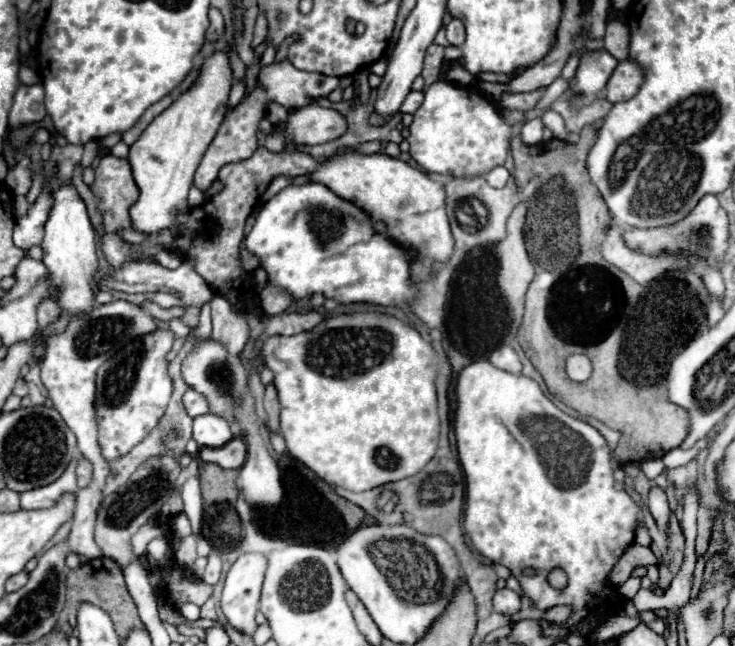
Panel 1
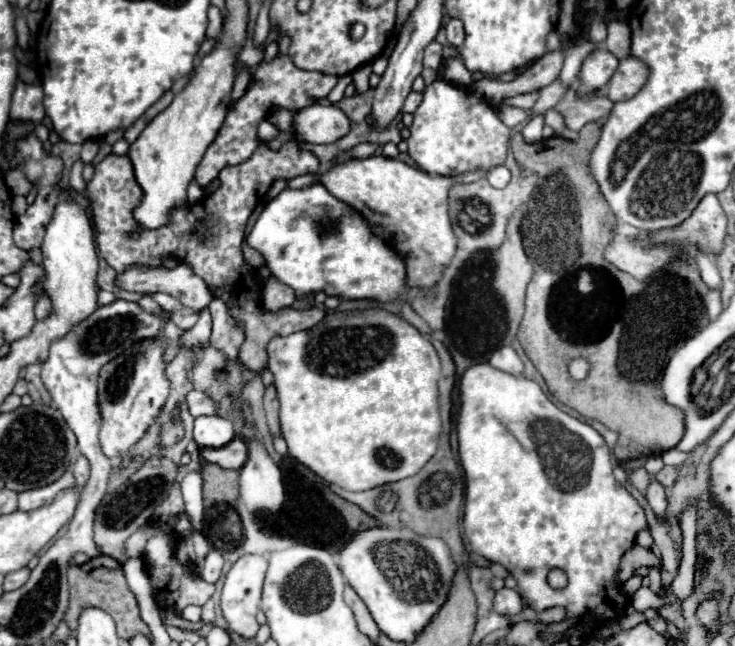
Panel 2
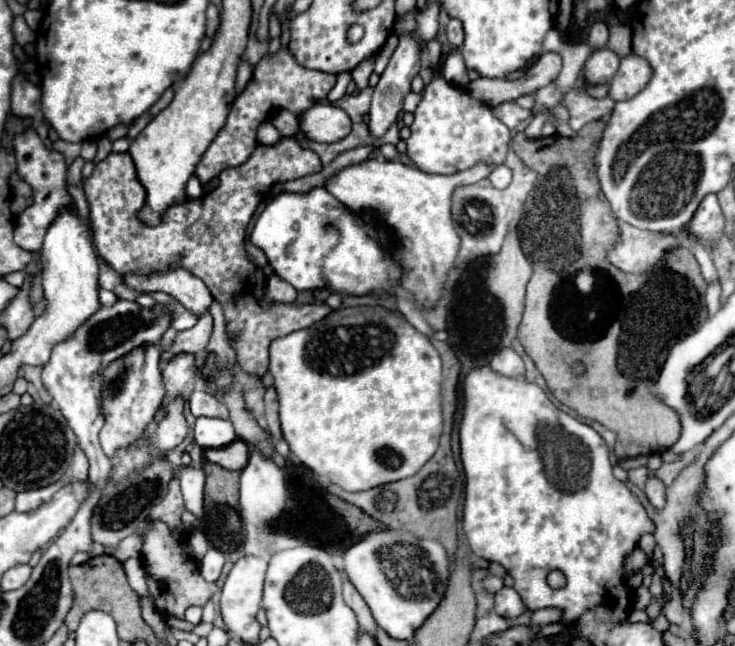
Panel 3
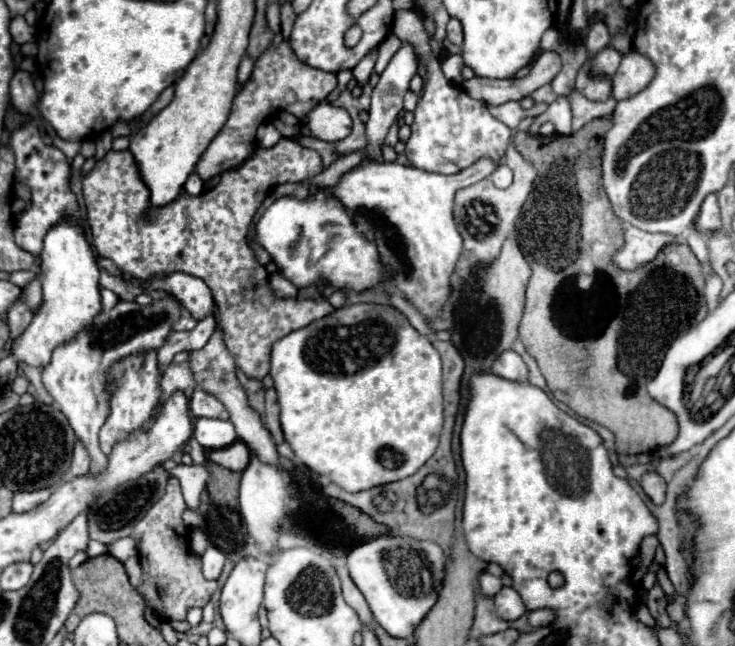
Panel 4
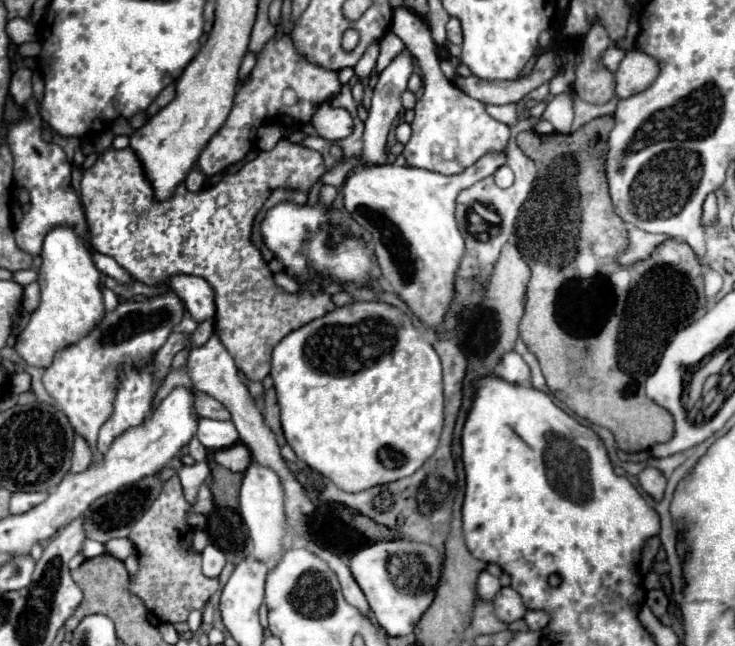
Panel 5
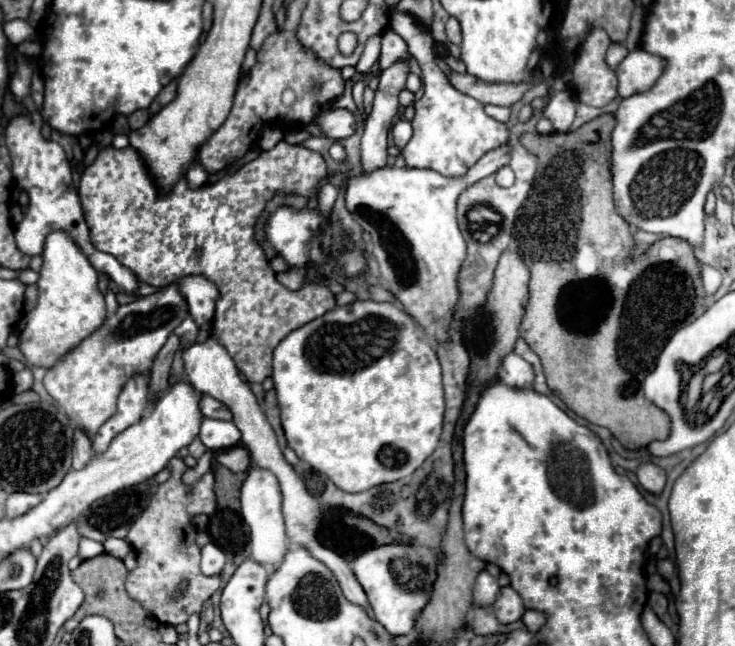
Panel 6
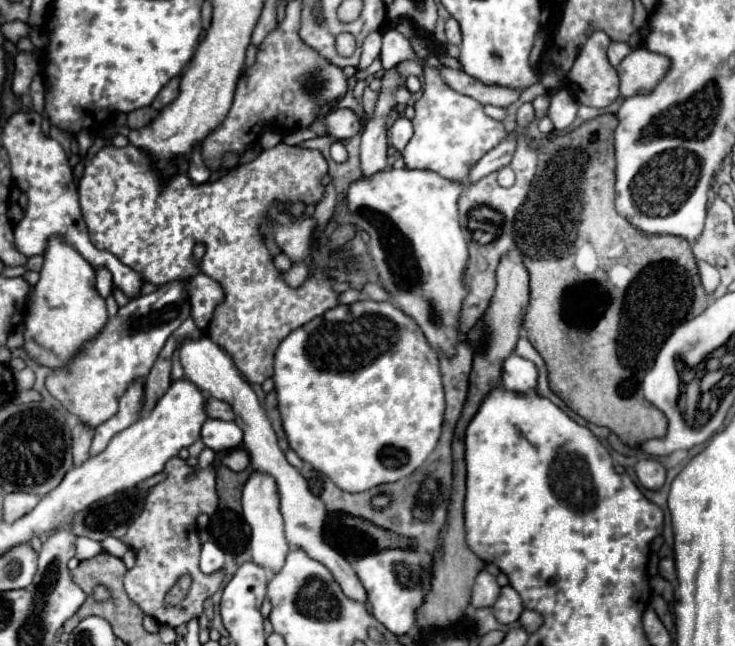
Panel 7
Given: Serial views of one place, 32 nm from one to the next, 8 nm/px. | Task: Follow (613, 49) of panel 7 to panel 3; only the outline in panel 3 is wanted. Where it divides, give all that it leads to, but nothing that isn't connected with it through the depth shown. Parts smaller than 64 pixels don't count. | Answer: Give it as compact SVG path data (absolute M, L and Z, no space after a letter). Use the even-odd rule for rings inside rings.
M600 48L592 52L588 62L584 64L586 84L606 84L618 70L618 64L620 64L620 58L610 48Z

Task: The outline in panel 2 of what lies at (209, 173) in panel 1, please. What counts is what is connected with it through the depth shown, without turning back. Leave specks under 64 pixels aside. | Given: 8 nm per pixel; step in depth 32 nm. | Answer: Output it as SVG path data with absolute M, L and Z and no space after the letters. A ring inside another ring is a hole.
M278 54L276 58L272 58L270 62L260 62L258 70L254 72L254 80L250 82L248 90L244 92L244 96L240 100L236 100L224 120L224 126L220 128L218 136L214 138L214 142L210 144L210 148L206 150L202 162L198 164L198 174L196 174L196 182L204 188L208 186L222 168L226 166L236 166L244 160L248 160L252 156L252 152L258 146L258 124L268 116L268 112L274 106L286 108L290 112L298 112L306 106L312 106L316 100L326 98L328 92L336 86L338 78L330 76L330 74L322 74L322 72L308 72L298 68L290 56L286 54Z

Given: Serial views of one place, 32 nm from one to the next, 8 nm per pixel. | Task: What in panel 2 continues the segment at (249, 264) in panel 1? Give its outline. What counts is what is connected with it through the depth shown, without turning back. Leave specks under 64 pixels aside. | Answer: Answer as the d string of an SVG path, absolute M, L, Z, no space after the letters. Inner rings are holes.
M246 244L246 248L244 248L244 258L246 258L246 262L248 262L250 266L254 266L254 268L262 268L262 266L264 266L264 256L262 256L258 250L250 248L248 244Z

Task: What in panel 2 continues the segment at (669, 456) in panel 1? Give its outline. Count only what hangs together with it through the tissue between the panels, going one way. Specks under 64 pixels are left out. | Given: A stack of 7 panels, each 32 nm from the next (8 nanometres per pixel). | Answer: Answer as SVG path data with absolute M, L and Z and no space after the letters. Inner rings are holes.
M672 448L672 450L666 450L666 452L662 454L662 460L664 460L664 464L678 466L678 464L682 464L682 462L686 460L686 456L688 456L688 454L684 454L684 452L676 452L676 450Z

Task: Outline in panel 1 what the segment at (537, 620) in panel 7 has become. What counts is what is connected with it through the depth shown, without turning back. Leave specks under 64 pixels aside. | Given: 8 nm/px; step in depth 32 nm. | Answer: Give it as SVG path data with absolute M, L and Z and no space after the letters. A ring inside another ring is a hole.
M554 606L554 608L544 612L544 620L554 622L554 624L562 624L562 622L566 622L570 618L570 614L572 614L570 606Z

